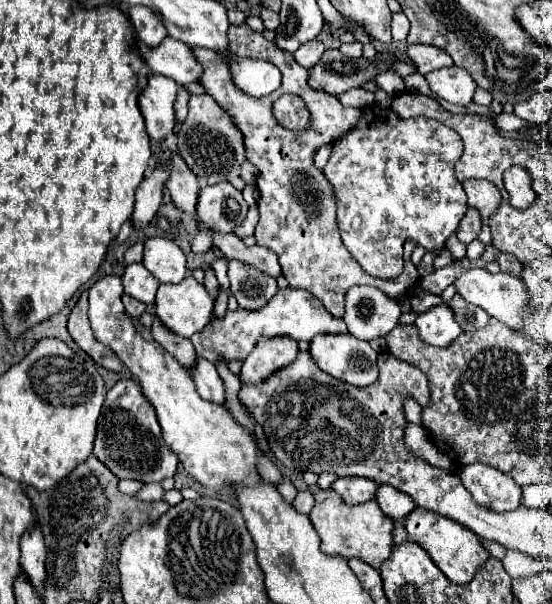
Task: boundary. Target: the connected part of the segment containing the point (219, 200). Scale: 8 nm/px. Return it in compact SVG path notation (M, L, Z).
M228 181L218 185L204 185L200 189L196 215L210 229L232 233L244 221L246 213L248 203Z

